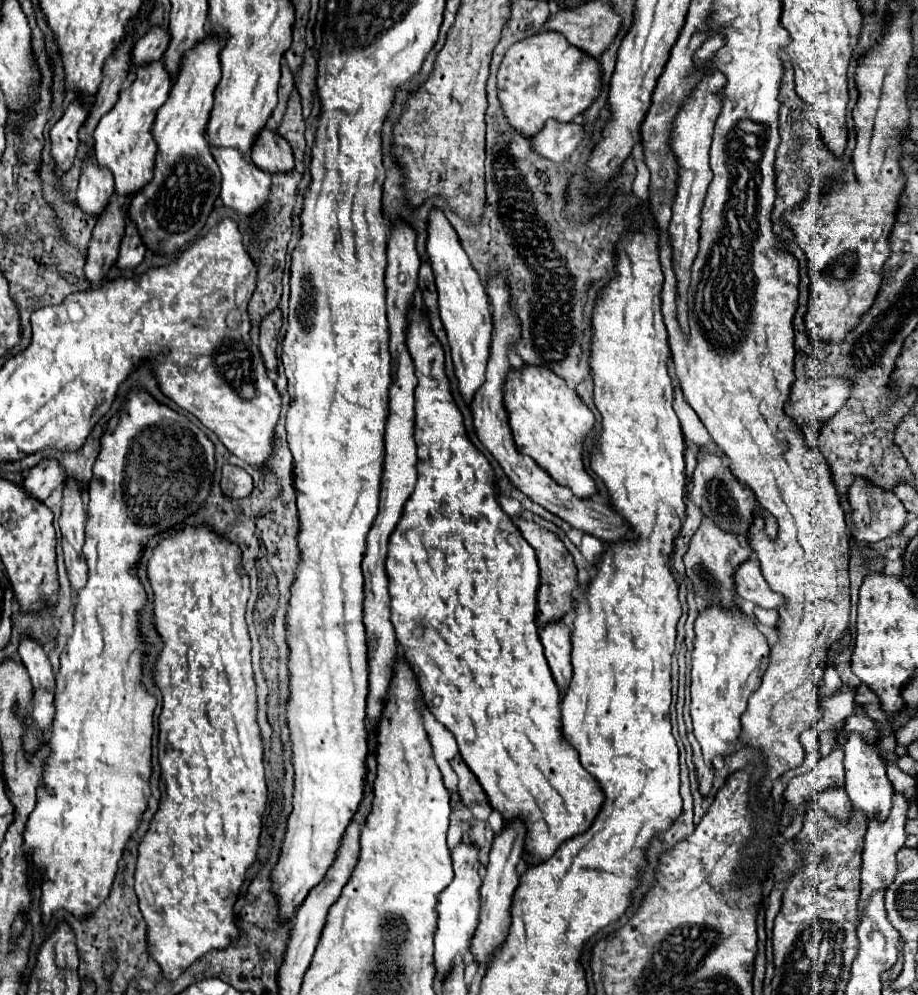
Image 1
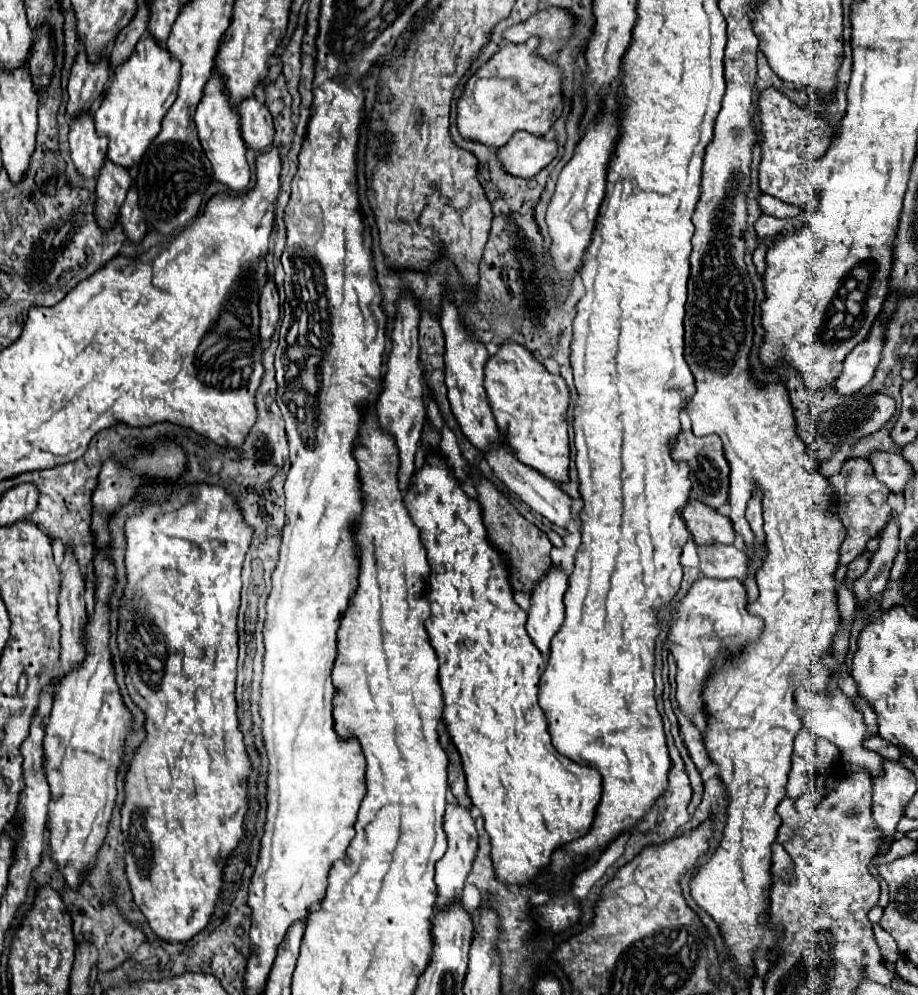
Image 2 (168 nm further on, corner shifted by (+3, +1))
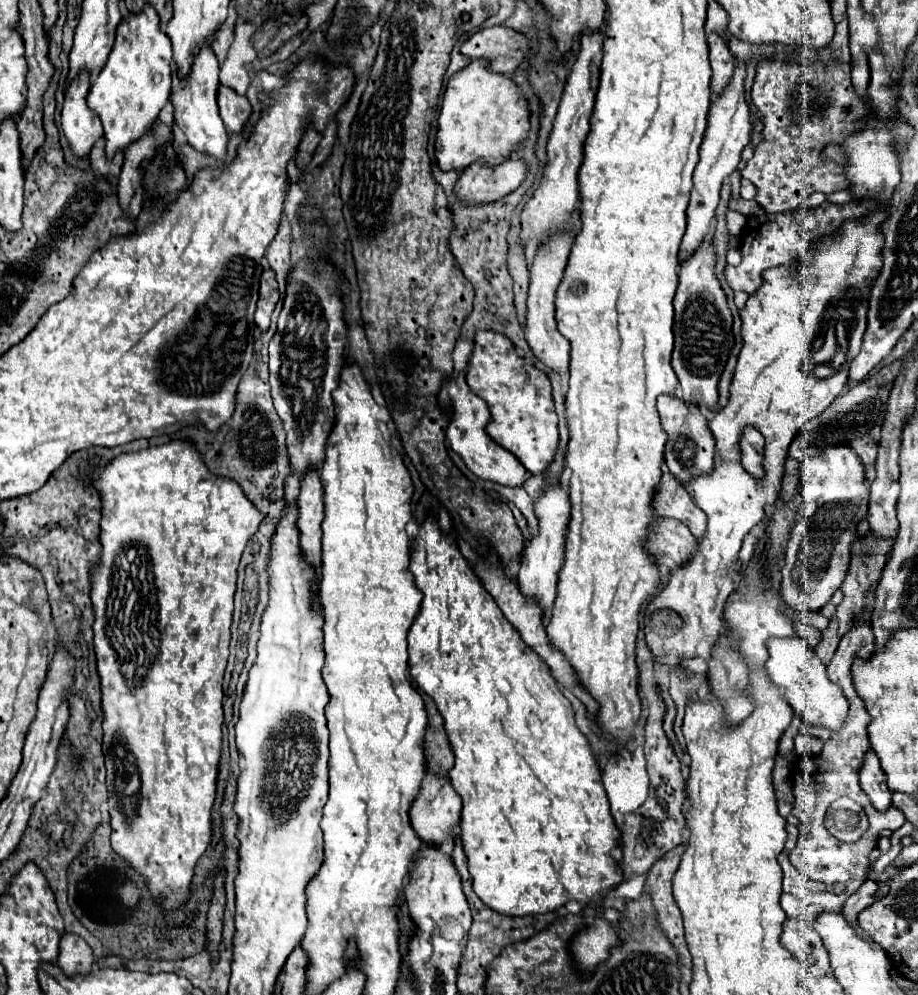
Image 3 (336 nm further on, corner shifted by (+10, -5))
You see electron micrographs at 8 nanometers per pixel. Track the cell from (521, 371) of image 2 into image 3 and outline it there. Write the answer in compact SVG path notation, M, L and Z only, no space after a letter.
M481 330L473 340L473 352L467 364L465 380L469 390L483 398L489 406L491 422L487 424L485 432L499 446L517 456L531 474L543 474L553 462L559 442L557 414L553 408L547 374L517 356L515 346L507 340L507 336L493 330Z

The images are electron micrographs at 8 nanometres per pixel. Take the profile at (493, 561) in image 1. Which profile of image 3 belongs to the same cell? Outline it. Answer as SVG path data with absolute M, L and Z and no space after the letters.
M427 518L423 522L423 526L419 528L419 536L413 540L411 574L415 576L415 586L423 594L423 602L421 602L421 608L419 608L419 614L413 622L413 626L409 628L409 674L419 684L419 688L435 700L437 710L441 712L441 716L445 720L443 728L447 732L447 738L449 738L449 744L451 744L451 750L455 756L453 768L449 770L449 778L451 778L451 784L455 786L455 790L463 798L459 828L461 828L461 844L463 844L463 850L465 850L465 856L469 862L469 874L473 878L473 890L481 898L483 904L487 904L489 908L493 908L495 912L499 912L503 916L529 916L535 912L551 912L551 910L557 910L559 906L563 906L571 900L577 900L581 904L581 908L587 908L593 904L593 908L597 908L595 920L571 938L571 960L575 960L573 964L575 964L577 972L581 974L581 978L587 978L609 958L609 952L613 948L617 948L621 942L619 926L605 920L601 906L603 906L607 892L611 892L615 886L619 886L621 878L623 878L619 864L611 856L611 850L621 846L621 834L619 834L615 820L609 812L609 800L607 800L607 794L603 790L601 774L597 768L597 760L591 754L591 746L589 746L587 738L583 738L581 730L575 726L571 702L557 688L549 668L543 666L543 662L539 660L539 656L533 650L527 650L527 644L521 642L519 632L511 626L511 622L507 622L507 618L503 616L503 612L499 610L499 606L495 604L491 594L487 594L487 590L483 588L483 584L475 576L471 564L461 556L455 540L445 536L433 518Z

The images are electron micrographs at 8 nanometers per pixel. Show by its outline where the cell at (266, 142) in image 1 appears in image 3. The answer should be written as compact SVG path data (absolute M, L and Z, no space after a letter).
M219 86L217 104L219 104L219 114L221 114L225 128L231 132L241 132L243 124L247 122L247 118L251 114L251 106L249 106L247 98L227 86Z

